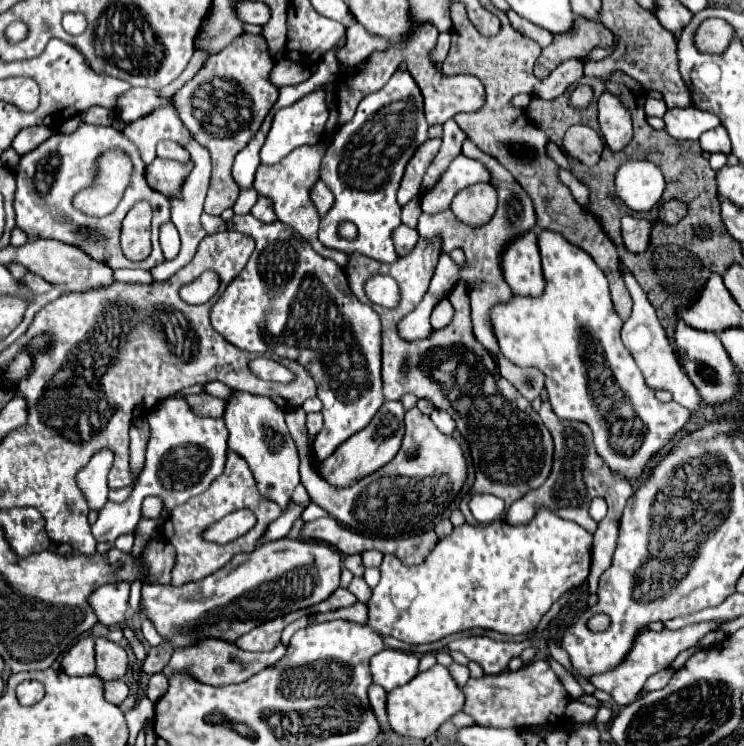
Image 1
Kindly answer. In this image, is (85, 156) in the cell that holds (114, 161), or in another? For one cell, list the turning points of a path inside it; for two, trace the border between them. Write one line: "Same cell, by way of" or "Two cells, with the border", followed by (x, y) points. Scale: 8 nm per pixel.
Two cells, with the border (120, 201), (133, 172), (133, 164), (130, 157), (120, 149), (107, 151), (98, 160), (98, 173), (95, 185), (75, 195)

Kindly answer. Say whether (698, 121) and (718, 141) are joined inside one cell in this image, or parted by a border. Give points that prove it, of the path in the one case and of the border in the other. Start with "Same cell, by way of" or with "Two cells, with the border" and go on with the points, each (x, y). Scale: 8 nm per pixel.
Two cells, with the border (699, 141), (700, 136), (704, 132), (707, 132), (708, 130), (713, 130), (714, 128), (717, 128), (720, 125)

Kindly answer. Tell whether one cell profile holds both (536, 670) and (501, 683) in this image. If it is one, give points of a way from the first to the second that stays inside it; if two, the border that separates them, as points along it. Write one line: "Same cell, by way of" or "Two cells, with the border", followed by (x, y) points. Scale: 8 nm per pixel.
Same cell, by way of (518, 675)

